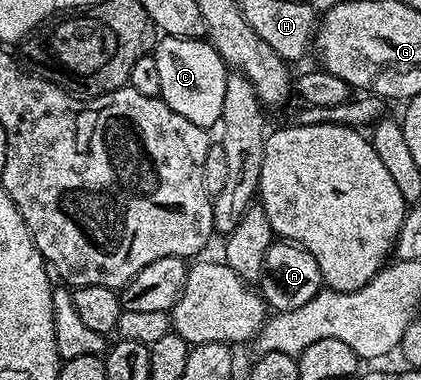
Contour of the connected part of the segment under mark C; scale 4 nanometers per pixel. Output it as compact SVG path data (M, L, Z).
M168 35L160 38L153 52L161 76L161 97L185 121L204 129L218 124L223 118L225 81L229 68L210 42L199 37Z

